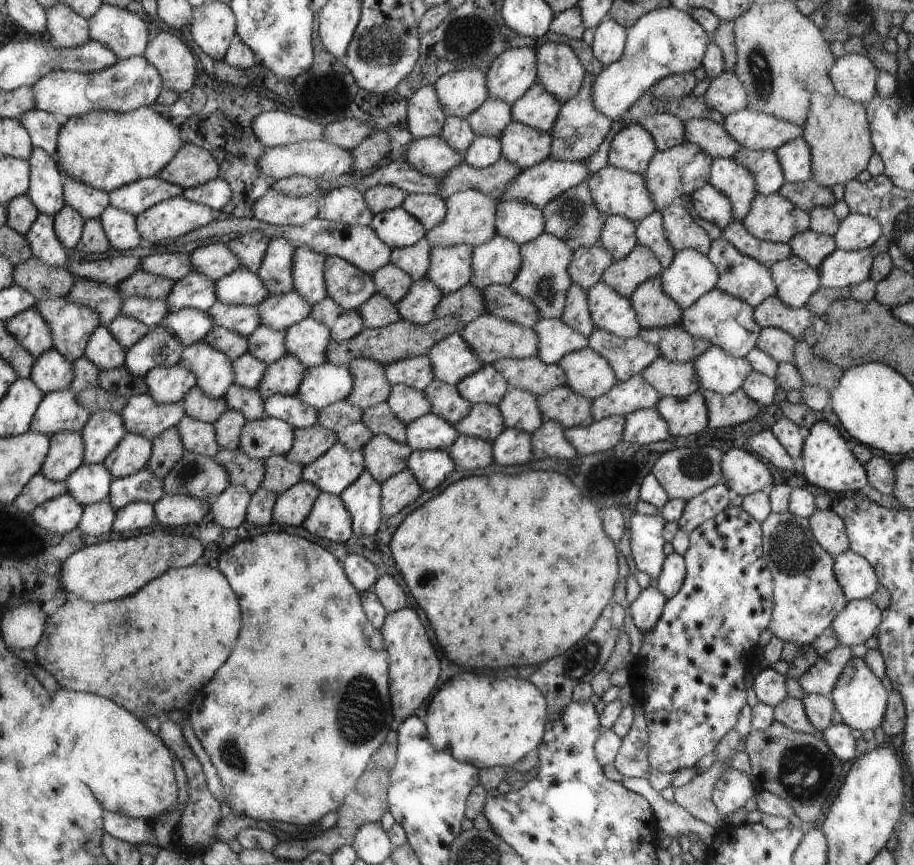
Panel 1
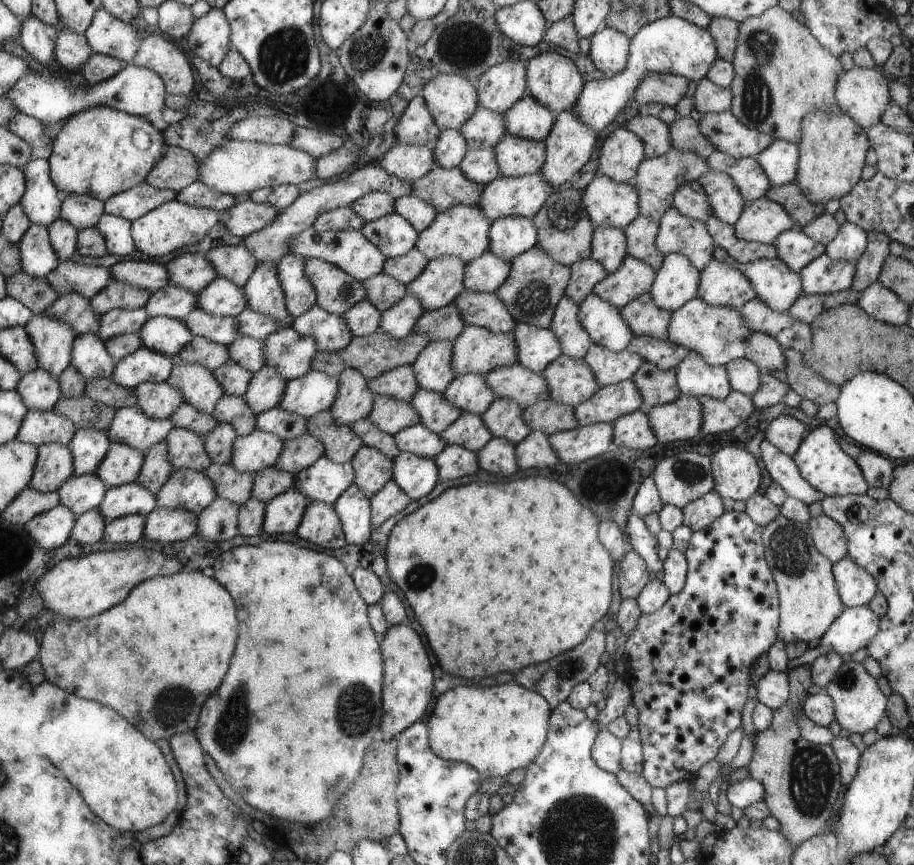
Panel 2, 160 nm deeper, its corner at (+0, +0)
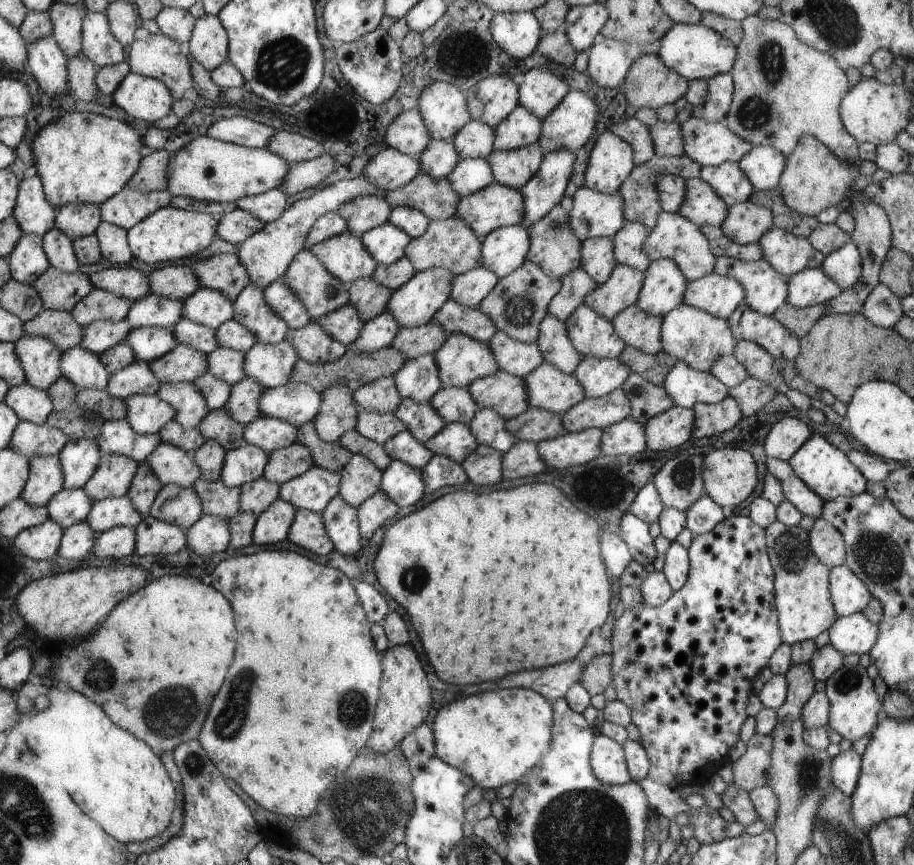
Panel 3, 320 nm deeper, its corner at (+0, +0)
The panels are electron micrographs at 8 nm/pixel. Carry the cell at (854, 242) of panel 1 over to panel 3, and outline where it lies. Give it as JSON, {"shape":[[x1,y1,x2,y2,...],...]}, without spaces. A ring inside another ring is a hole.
{"shape":[[851,238,842,248,825,256,821,269,841,288,852,288,862,272,861,254]]}

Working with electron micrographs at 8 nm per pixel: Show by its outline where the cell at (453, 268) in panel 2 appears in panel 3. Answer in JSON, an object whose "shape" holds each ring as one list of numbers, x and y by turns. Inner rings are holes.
{"shape":[[432,267,427,271,416,273,404,286,393,291,385,311,391,314,400,327,413,329,424,326,432,321,443,304,448,302,455,278,454,273,442,267]]}

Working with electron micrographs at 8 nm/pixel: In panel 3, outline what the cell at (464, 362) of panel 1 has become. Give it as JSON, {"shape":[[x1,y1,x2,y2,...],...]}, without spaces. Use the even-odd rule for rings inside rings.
{"shape":[[425,354,404,362,393,379,403,399,412,399,422,404,428,403,442,388,439,372,435,354]]}

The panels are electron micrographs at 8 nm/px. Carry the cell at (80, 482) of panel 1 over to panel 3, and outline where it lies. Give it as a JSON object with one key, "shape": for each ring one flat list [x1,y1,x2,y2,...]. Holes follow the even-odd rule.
{"shape":[[63,489,45,505,48,519,58,522,64,530,83,523,94,506,94,500,82,489]]}

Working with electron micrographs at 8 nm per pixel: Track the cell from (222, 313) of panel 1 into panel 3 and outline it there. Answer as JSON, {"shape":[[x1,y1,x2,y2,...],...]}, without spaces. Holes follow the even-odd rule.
{"shape":[[184,318,180,319,170,330,175,334,178,343,191,346,204,355,210,354,219,347,215,337,215,330]]}

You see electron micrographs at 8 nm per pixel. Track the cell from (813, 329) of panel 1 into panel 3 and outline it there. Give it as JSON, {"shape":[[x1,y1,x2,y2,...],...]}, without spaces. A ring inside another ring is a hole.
{"shape":[[744,304,736,308,735,312,727,320,732,325,732,334,734,334,738,342,754,341,756,344,762,345,775,360,786,359,793,361,796,357,800,356,801,340,790,331,787,331,782,324,777,322,774,316,764,316]]}

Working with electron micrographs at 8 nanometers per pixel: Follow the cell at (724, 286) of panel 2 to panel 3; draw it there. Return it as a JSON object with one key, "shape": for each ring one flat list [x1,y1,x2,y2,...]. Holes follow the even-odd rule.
{"shape":[[712,272,690,282,683,303,727,320,736,308,745,304,745,299,743,284]]}

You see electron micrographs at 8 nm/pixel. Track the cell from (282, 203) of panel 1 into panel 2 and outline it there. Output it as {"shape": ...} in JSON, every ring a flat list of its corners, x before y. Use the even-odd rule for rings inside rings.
{"shape":[[247,198,237,202,230,210,225,210,221,225,230,234,245,238,249,234,261,231,267,224,272,224,279,212,273,206,255,203]]}

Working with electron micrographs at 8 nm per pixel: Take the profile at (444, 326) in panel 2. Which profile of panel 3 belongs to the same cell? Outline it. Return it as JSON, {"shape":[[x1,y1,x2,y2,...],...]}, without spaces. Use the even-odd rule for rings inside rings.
{"shape":[[433,320,421,327,398,329,396,336,391,340,391,347,403,353,408,360,434,354,450,338,450,333]]}

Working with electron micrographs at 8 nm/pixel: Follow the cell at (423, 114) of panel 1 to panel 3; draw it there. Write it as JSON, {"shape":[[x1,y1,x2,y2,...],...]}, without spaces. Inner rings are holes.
{"shape":[[412,109,398,115,387,126,383,139,387,147,418,158,432,138,420,113]]}

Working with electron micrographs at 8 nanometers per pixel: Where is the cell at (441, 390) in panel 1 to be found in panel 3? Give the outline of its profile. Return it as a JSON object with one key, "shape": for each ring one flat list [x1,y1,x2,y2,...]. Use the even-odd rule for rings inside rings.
{"shape":[[402,399,394,414,407,426,406,430,423,445,447,425,429,403,420,404,412,399]]}

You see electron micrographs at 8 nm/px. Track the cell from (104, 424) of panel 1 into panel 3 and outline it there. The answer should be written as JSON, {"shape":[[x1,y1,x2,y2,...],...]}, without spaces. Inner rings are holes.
{"shape":[[95,439,69,440,58,456,64,472,63,489,82,489,95,474,102,460,99,444]]}

